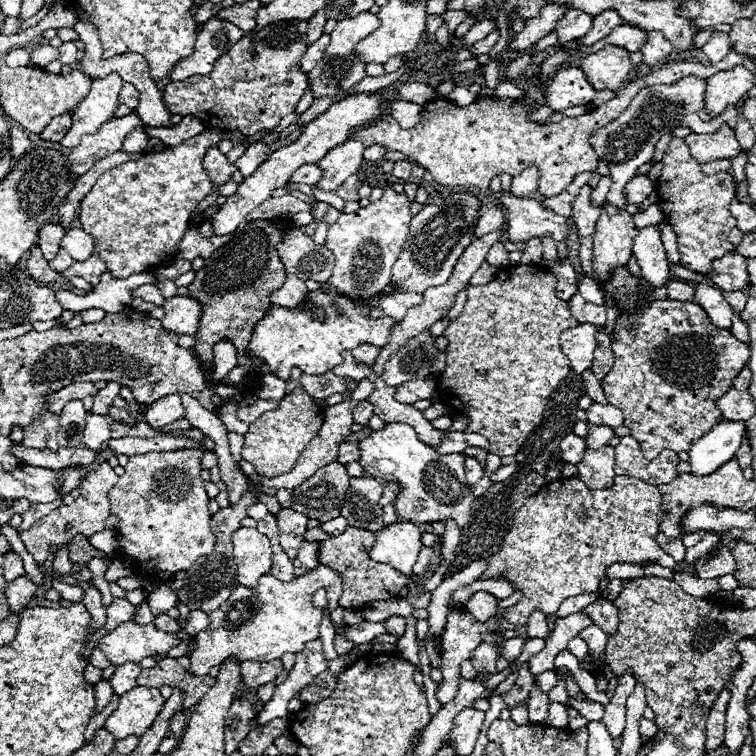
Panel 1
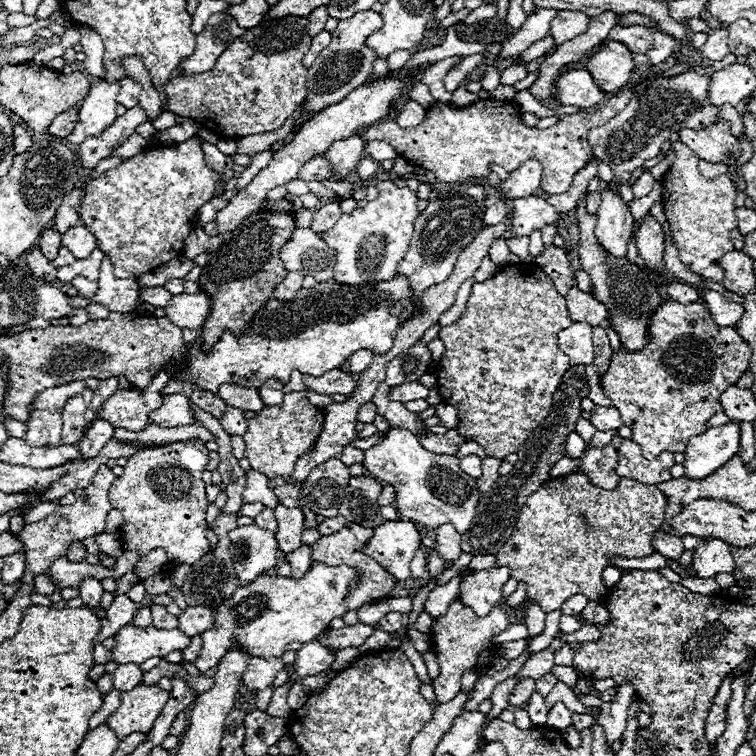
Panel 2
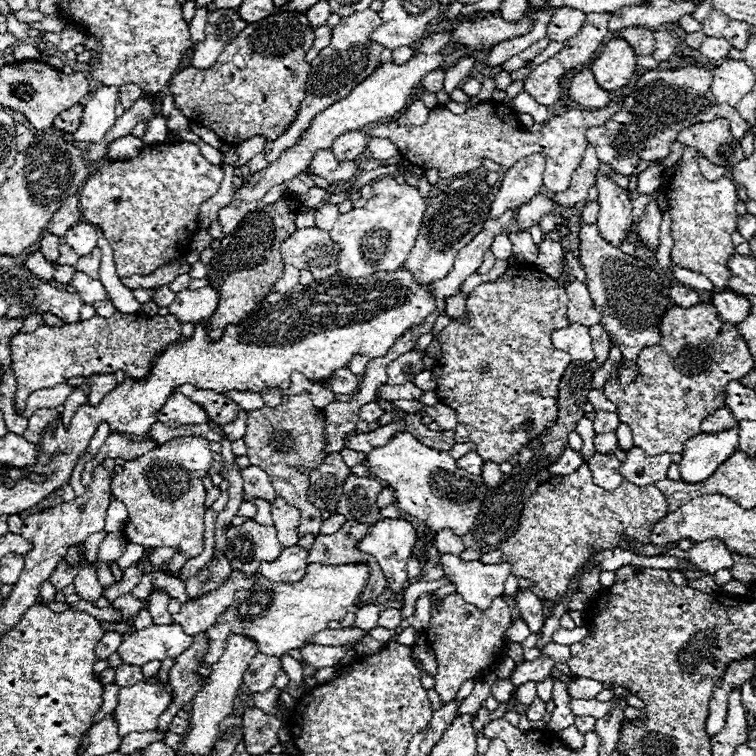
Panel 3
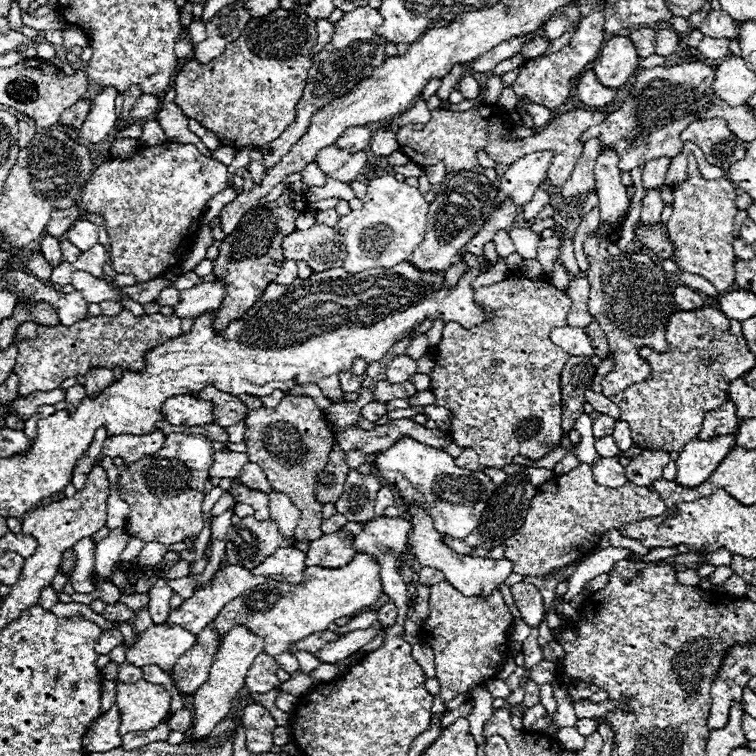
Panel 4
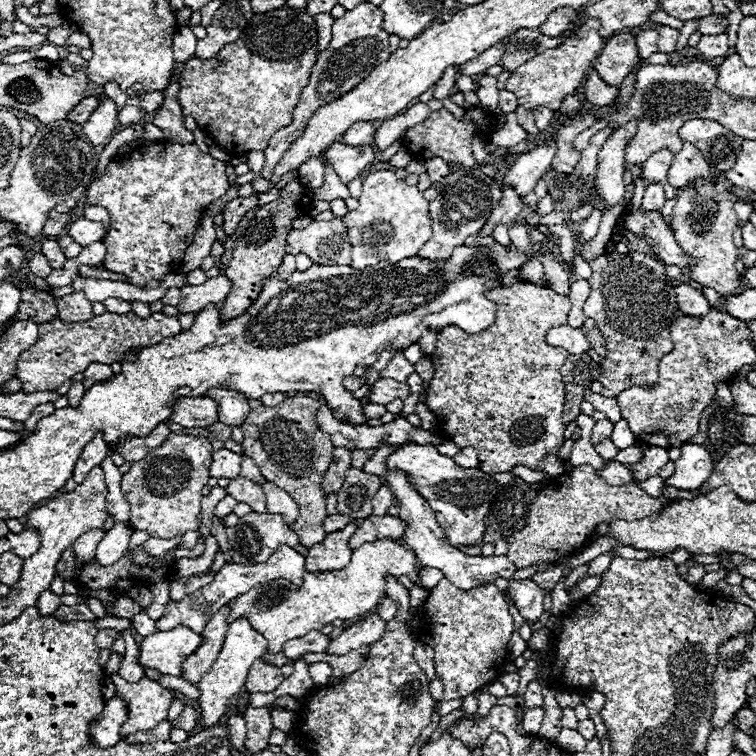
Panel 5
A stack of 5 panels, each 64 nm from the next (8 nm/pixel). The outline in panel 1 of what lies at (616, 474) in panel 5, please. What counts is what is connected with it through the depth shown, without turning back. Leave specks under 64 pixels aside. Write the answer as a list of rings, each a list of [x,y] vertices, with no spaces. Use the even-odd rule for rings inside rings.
[[[602,446],[600,450],[586,450],[584,460],[578,464],[578,478],[590,490],[610,488],[614,482],[614,448]]]

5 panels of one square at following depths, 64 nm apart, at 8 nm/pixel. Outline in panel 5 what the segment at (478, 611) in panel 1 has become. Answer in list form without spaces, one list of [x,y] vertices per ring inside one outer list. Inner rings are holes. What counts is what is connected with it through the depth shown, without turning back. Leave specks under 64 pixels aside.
[[[380,444],[378,450],[374,452],[372,460],[368,460],[364,464],[364,472],[368,474],[378,474],[382,478],[386,478],[386,484],[390,486],[392,494],[396,496],[398,500],[398,508],[400,508],[400,518],[408,524],[406,528],[406,534],[404,534],[404,544],[414,550],[418,562],[422,566],[430,566],[430,568],[438,568],[440,572],[444,572],[444,578],[448,578],[456,588],[460,590],[470,590],[470,588],[476,588],[476,586],[482,586],[482,584],[492,584],[496,578],[506,578],[510,580],[512,574],[516,572],[516,566],[506,558],[506,556],[468,556],[464,552],[460,552],[458,548],[450,546],[446,534],[440,530],[438,522],[436,522],[436,516],[432,514],[432,508],[428,506],[428,502],[410,486],[408,478],[402,474],[402,472],[388,472],[384,462],[388,458],[390,452],[394,452],[396,446],[384,446]]]

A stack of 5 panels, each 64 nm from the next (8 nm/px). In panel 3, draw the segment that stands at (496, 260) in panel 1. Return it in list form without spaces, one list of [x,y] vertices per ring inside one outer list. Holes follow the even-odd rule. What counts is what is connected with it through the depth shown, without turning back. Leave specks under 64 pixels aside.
[[[506,234],[496,236],[490,250],[492,250],[492,254],[494,254],[496,260],[508,260],[512,256],[512,244],[510,244],[510,240],[508,240]]]

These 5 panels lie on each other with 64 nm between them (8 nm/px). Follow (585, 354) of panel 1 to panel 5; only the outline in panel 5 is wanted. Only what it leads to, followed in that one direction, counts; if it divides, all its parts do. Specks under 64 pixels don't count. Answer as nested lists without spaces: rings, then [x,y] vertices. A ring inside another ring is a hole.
[[[566,324],[548,330],[546,340],[550,346],[560,346],[570,354],[582,354],[582,352],[590,350],[590,342],[584,336],[584,332],[580,328],[572,328]]]

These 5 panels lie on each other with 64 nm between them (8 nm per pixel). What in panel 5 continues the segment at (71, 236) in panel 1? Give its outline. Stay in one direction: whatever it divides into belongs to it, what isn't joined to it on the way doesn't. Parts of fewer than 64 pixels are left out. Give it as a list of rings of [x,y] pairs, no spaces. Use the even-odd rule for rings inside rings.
[[[78,218],[70,224],[68,234],[74,238],[74,242],[78,242],[84,248],[84,246],[90,246],[94,242],[100,242],[104,238],[104,228],[100,222]]]

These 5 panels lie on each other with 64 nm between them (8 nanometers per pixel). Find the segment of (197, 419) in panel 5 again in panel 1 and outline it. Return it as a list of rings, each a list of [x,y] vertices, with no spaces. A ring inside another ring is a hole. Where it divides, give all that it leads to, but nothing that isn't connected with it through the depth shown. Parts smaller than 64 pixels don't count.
[[[170,394],[170,396],[164,396],[164,398],[156,400],[156,402],[150,404],[148,408],[144,408],[142,418],[144,418],[144,422],[148,422],[152,428],[166,426],[166,424],[172,424],[174,420],[184,418],[184,408],[182,408],[180,396],[178,396],[178,394]]]

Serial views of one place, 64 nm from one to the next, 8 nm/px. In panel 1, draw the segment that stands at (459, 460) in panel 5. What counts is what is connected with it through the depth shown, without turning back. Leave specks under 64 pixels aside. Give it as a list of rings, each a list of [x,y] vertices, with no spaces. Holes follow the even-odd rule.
[[[466,458],[464,466],[466,466],[466,482],[470,486],[474,486],[476,482],[480,482],[480,478],[484,476],[484,470],[482,470],[480,462],[476,458]]]

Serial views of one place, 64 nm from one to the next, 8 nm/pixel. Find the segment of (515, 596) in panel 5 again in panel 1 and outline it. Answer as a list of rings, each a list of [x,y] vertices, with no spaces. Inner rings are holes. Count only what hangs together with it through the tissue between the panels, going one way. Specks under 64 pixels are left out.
[[[532,612],[532,618],[526,624],[526,632],[530,638],[548,638],[550,630],[548,630],[548,622],[546,616],[542,612]]]

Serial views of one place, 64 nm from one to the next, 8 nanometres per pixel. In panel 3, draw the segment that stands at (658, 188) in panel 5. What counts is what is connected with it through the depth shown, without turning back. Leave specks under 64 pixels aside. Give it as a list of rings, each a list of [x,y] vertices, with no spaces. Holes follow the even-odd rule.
[[[654,200],[648,204],[648,208],[642,216],[642,222],[638,226],[640,242],[652,252],[656,252],[660,246],[660,220],[662,220],[662,212],[658,208],[658,202]]]

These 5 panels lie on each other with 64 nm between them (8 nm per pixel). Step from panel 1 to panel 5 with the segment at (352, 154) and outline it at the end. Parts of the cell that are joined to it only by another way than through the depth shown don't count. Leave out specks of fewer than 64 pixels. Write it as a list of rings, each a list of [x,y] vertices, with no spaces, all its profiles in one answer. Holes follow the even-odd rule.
[[[356,122],[352,128],[348,128],[342,136],[342,144],[346,146],[366,146],[374,142],[376,126],[372,122]]]

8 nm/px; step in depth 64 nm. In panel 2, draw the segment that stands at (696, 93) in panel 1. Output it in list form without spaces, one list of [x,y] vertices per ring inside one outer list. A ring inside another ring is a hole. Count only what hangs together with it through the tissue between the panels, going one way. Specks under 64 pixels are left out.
[[[696,72],[678,74],[674,78],[644,80],[638,86],[634,86],[634,96],[630,104],[616,118],[588,132],[588,142],[592,146],[592,152],[600,162],[608,164],[614,172],[616,182],[610,184],[612,190],[618,192],[618,186],[626,184],[636,168],[640,168],[646,160],[658,156],[660,144],[666,138],[670,138],[672,132],[678,132],[682,128],[702,130],[718,120],[728,118],[732,134],[740,136],[744,126],[738,112],[732,106],[722,106],[722,108],[710,106],[708,84],[710,84],[710,76],[700,76]]]

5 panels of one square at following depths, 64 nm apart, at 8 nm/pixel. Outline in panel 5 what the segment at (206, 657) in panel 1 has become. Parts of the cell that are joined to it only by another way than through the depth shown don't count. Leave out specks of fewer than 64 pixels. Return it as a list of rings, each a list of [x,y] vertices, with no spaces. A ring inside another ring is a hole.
[[[388,538],[376,540],[372,544],[364,544],[354,550],[352,560],[342,570],[334,572],[304,572],[304,582],[300,586],[292,586],[292,582],[276,580],[266,582],[264,586],[254,586],[248,594],[232,600],[228,620],[234,622],[238,618],[246,618],[256,632],[260,632],[268,640],[268,652],[282,652],[284,642],[302,638],[310,630],[322,630],[332,620],[352,620],[366,616],[372,608],[380,604],[384,598],[384,576],[410,576],[412,582],[418,578],[416,574],[416,554],[406,550],[402,544],[392,542]]]

